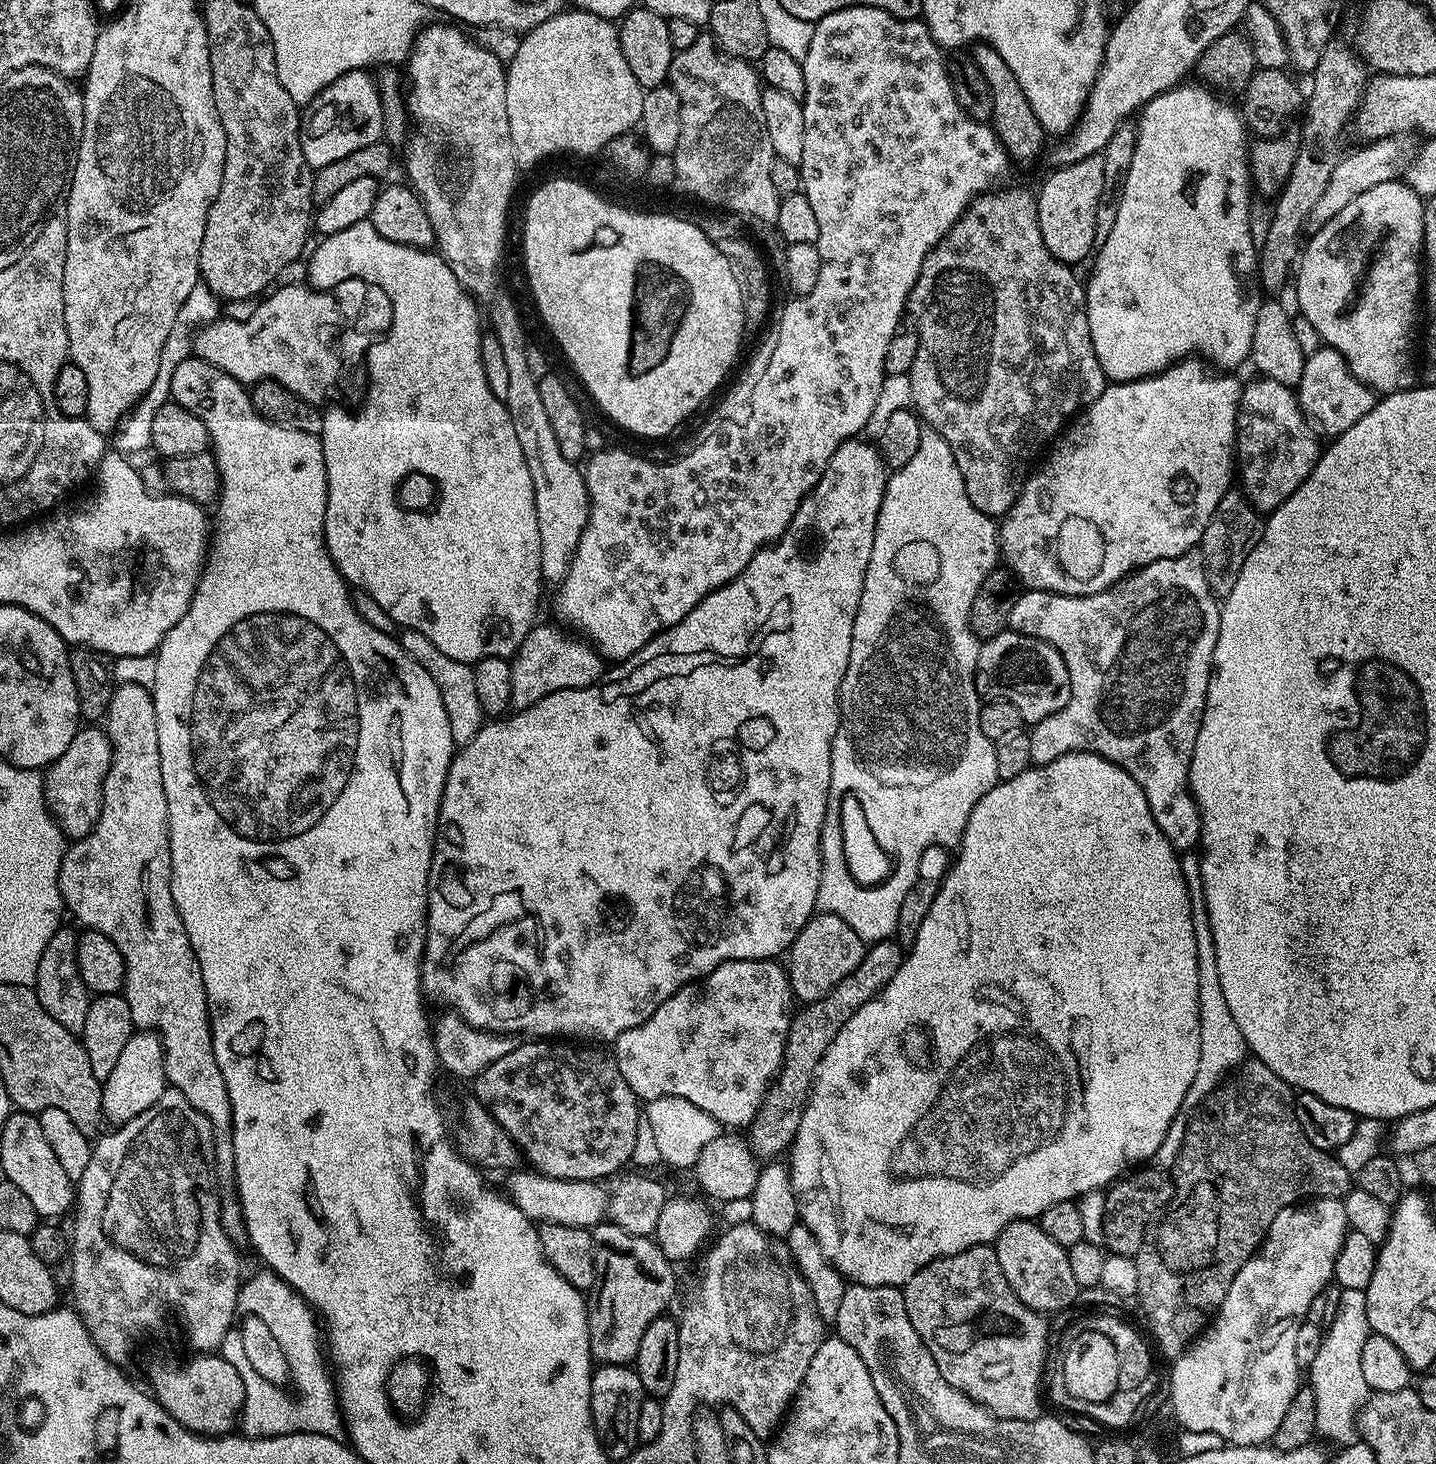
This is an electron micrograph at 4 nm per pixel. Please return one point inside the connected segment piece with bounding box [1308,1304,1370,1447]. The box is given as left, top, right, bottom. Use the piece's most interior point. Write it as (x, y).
(1336, 1376)

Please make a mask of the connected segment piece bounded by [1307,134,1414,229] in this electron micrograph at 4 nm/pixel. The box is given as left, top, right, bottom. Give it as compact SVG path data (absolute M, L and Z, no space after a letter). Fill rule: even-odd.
M1403 135L1387 136L1385 140L1374 140L1363 145L1357 152L1341 155L1340 160L1334 166L1334 174L1330 174L1330 182L1326 182L1326 190L1314 202L1310 210L1307 223L1313 229L1321 228L1334 214L1342 214L1358 194L1366 194L1370 186L1379 186L1382 182L1390 182L1397 179L1405 171L1414 155L1414 144Z

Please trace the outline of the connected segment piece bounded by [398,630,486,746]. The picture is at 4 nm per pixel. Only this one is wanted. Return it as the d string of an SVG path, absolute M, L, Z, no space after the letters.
M404 630L398 636L400 647L406 654L410 654L434 678L434 686L442 694L442 706L446 706L446 718L450 722L450 734L452 735L453 745L463 746L478 734L478 730L486 722L486 715L482 706L478 702L477 691L474 690L473 665L463 660L449 658L447 654L442 654L434 642L426 634L415 630Z

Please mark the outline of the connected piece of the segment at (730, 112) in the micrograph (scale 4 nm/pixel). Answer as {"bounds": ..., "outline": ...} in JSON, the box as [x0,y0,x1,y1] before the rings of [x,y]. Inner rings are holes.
{"bounds":[667,34,781,226],"outline":[[[708,34],[700,35],[693,45],[673,55],[667,83],[678,94],[682,126],[678,146],[671,153],[676,171],[675,183],[681,184],[694,199],[704,204],[713,204],[716,208],[725,208],[728,212],[737,212],[740,216],[749,216],[752,220],[761,220],[772,226],[778,218],[781,196],[778,190],[774,190],[770,178],[774,157],[770,134],[766,134],[766,118],[762,115],[762,77],[756,70],[740,72],[743,68],[746,68],[745,61],[723,55]]]}

